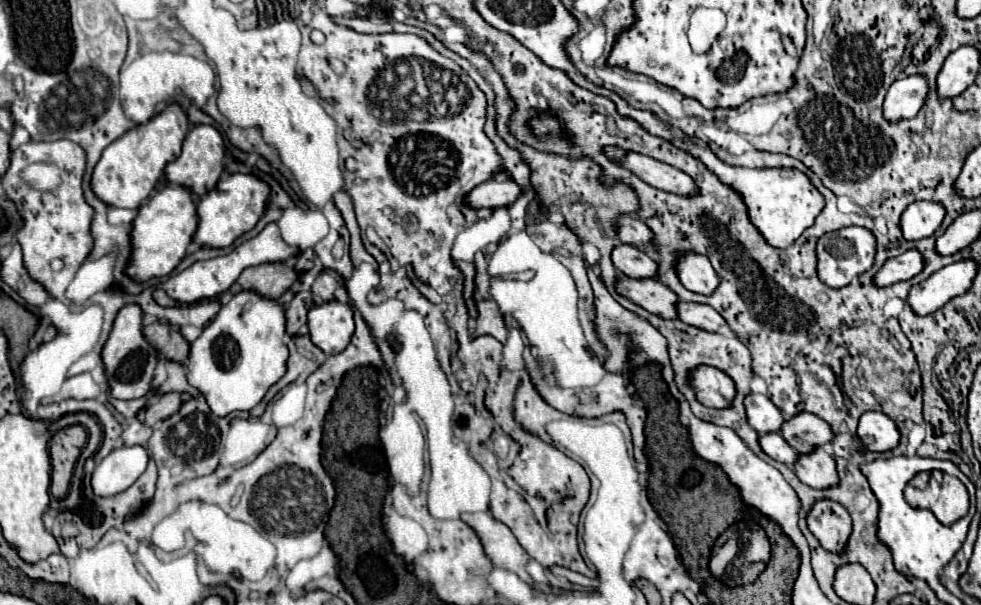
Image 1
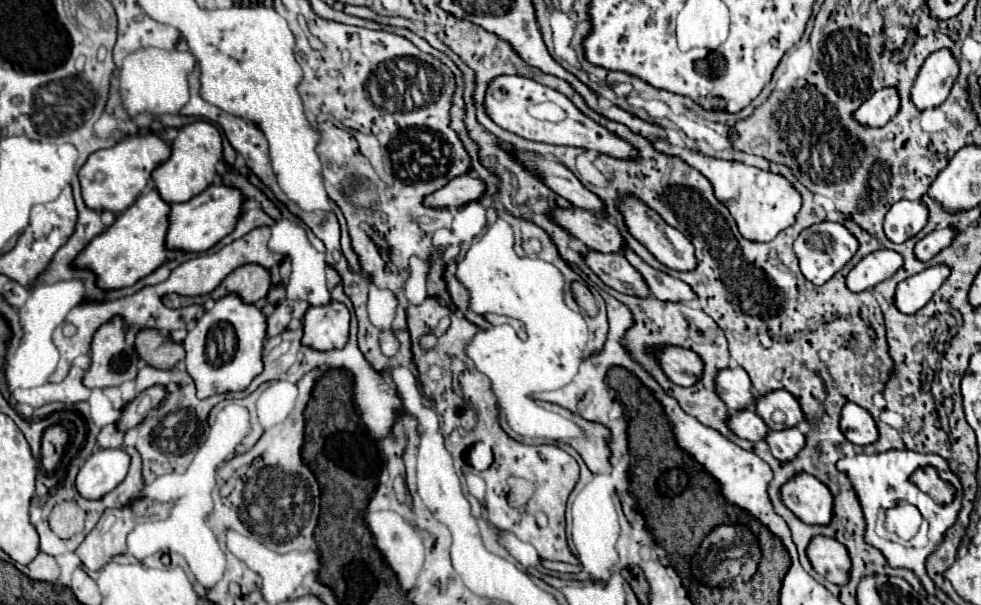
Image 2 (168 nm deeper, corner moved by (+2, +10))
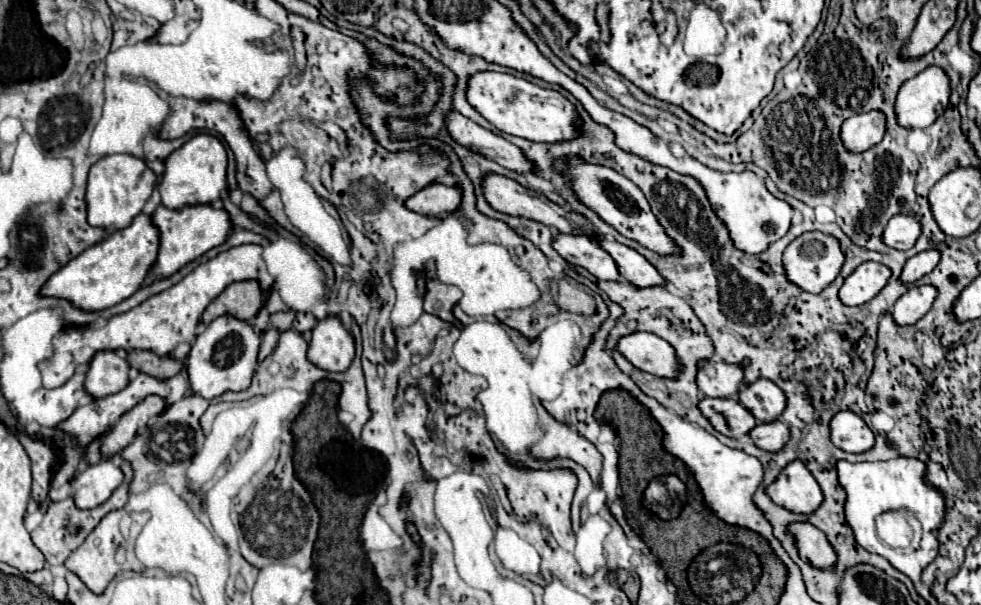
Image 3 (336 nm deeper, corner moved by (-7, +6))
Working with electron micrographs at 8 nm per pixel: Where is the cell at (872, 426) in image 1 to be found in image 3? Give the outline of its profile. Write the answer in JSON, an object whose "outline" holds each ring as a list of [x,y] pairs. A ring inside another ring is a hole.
{"outline":[[[840,411],[830,421],[830,441],[846,453],[864,453],[872,449],[874,435],[856,413]]]}

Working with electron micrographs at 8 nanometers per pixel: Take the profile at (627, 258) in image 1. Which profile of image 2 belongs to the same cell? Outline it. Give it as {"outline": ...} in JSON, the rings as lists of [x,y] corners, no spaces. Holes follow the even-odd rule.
{"outline":[[[555,209],[551,217],[565,227],[575,239],[583,241],[589,249],[599,253],[617,253],[627,249],[627,243],[619,229],[611,225],[605,217],[589,213],[585,209]]]}

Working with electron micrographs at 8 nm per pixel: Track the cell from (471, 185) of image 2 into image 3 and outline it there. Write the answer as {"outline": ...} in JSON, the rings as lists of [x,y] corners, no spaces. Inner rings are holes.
{"outline":[[[428,185],[420,189],[420,193],[414,193],[404,203],[410,211],[426,215],[426,217],[438,217],[440,213],[452,213],[460,205],[460,191],[456,187],[446,185]]]}

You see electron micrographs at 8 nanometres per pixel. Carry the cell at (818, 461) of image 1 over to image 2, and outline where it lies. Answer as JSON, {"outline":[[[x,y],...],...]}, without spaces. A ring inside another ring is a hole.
{"outline":[[[783,429],[783,431],[769,431],[767,439],[765,439],[771,447],[771,453],[775,459],[779,461],[793,461],[799,451],[805,447],[805,435],[797,429]]]}

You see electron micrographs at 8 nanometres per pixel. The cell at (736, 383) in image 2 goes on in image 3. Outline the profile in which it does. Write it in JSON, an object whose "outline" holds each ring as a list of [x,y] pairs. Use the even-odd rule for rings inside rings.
{"outline":[[[710,357],[700,361],[696,373],[698,389],[708,397],[736,397],[742,385],[742,369],[738,365],[730,365],[720,361],[718,357]]]}

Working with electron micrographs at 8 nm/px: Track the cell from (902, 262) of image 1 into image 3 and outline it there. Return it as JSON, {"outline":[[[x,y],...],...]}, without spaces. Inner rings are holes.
{"outline":[[[872,261],[862,263],[860,267],[854,269],[852,275],[846,277],[844,285],[838,291],[838,297],[848,307],[862,305],[878,295],[878,291],[886,285],[888,277],[890,277],[888,267]]]}

